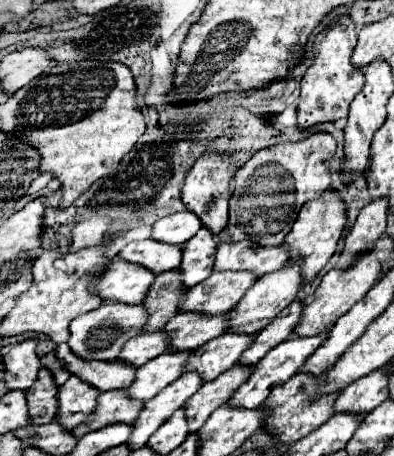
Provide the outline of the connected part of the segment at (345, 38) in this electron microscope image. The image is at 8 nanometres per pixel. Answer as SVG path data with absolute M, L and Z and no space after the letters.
M346 17L340 19L338 25L332 25L330 29L326 29L316 37L314 61L302 79L302 91L296 105L296 111L298 111L296 125L300 131L306 131L320 123L334 123L348 115L352 99L364 87L364 73L350 63L352 51L356 47L356 39L358 39L356 27Z

